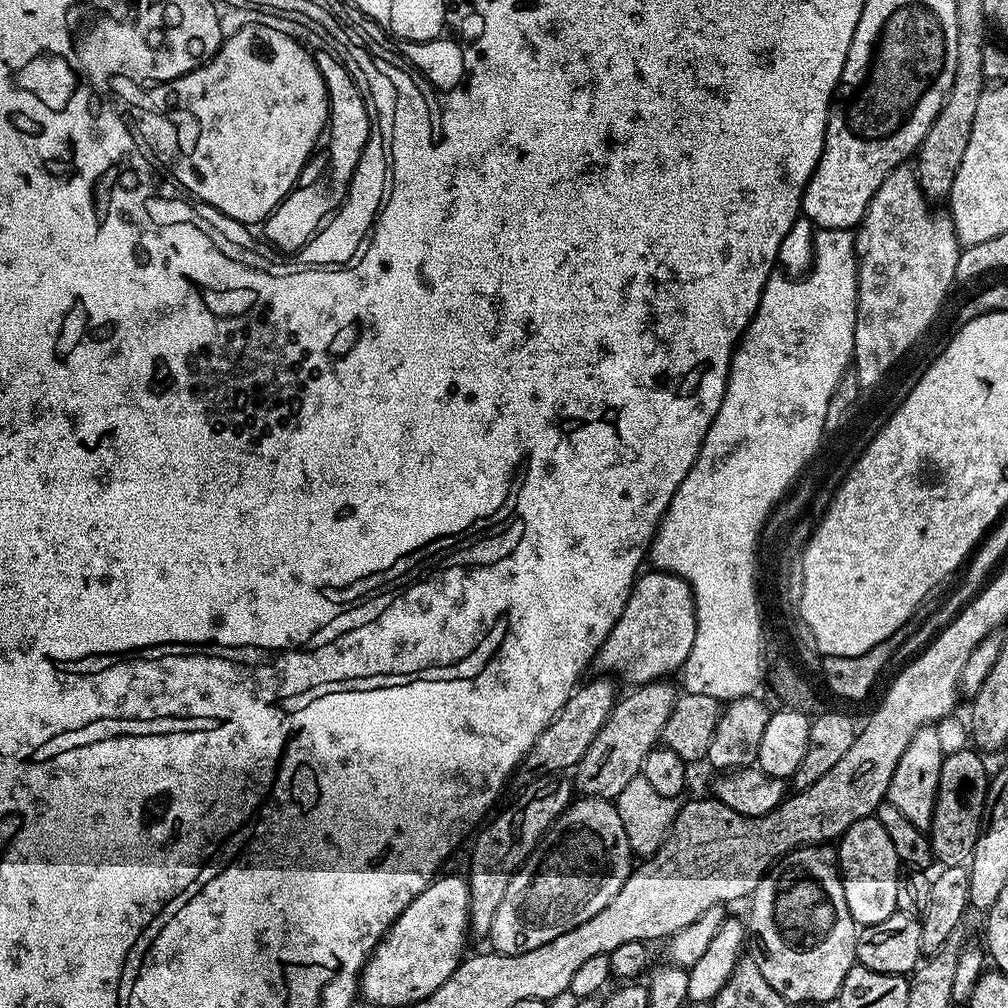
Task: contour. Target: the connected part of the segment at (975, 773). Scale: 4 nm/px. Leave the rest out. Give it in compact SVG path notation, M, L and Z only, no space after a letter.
M968 746L945 755L942 774L938 778L932 826L927 829L928 841L937 865L946 868L967 865L972 859L986 820L986 805L990 800L990 771L988 772L983 759L985 757L979 751Z

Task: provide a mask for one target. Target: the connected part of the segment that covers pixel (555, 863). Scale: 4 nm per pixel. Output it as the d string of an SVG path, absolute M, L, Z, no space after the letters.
M595 798L577 799L553 820L535 852L510 878L506 894L492 916L491 947L505 956L522 954L558 938L558 934L566 934L566 930L574 930L574 926L582 926L586 918L594 918L598 910L606 910L610 898L622 890L622 882L626 882L633 867L634 853L615 803Z

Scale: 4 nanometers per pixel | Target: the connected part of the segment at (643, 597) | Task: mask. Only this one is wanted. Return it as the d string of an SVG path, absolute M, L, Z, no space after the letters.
M646 572L637 575L630 598L618 622L614 622L614 630L610 630L595 658L597 665L613 668L621 681L629 680L632 686L651 684L653 680L671 677L671 672L679 673L694 646L696 633L692 587L673 572Z

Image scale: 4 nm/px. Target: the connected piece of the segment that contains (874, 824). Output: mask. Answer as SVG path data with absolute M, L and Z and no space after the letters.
M875 815L854 822L839 837L838 863L846 906L850 906L850 914L856 925L883 922L897 911L896 899L902 865L896 857L894 842L890 842L890 834L882 830L882 822L878 822Z

